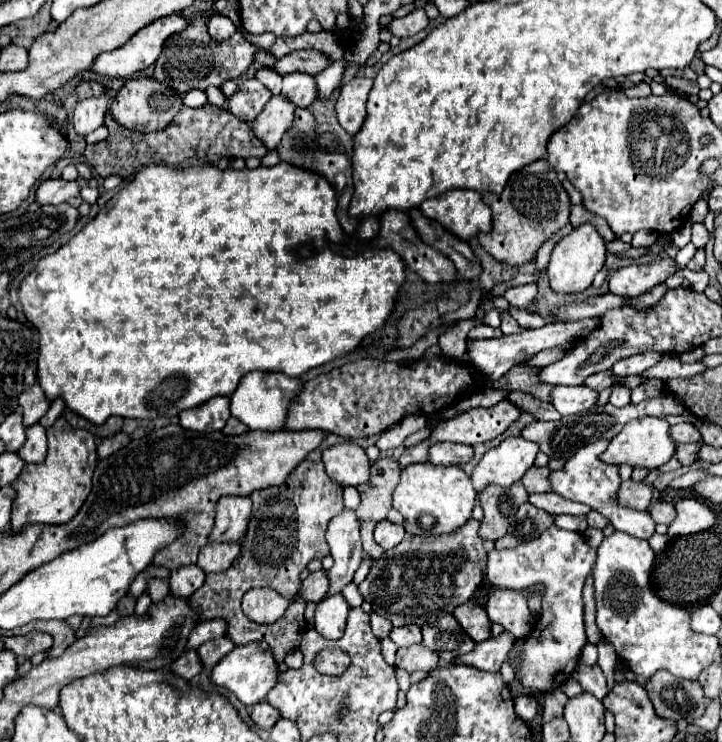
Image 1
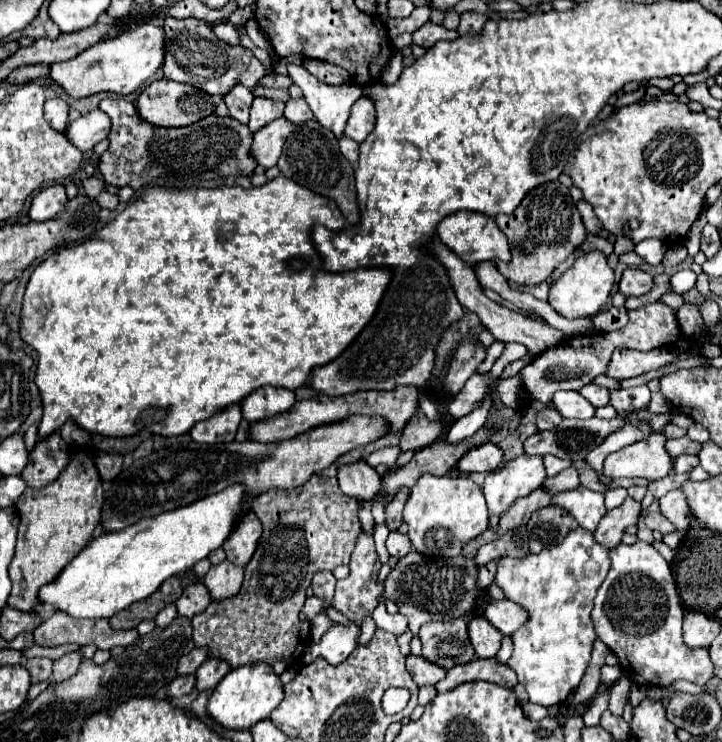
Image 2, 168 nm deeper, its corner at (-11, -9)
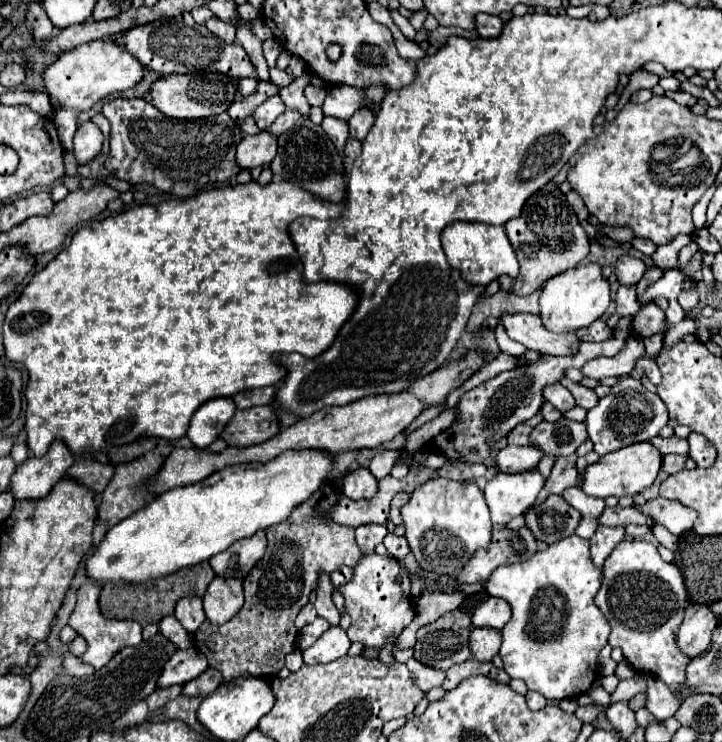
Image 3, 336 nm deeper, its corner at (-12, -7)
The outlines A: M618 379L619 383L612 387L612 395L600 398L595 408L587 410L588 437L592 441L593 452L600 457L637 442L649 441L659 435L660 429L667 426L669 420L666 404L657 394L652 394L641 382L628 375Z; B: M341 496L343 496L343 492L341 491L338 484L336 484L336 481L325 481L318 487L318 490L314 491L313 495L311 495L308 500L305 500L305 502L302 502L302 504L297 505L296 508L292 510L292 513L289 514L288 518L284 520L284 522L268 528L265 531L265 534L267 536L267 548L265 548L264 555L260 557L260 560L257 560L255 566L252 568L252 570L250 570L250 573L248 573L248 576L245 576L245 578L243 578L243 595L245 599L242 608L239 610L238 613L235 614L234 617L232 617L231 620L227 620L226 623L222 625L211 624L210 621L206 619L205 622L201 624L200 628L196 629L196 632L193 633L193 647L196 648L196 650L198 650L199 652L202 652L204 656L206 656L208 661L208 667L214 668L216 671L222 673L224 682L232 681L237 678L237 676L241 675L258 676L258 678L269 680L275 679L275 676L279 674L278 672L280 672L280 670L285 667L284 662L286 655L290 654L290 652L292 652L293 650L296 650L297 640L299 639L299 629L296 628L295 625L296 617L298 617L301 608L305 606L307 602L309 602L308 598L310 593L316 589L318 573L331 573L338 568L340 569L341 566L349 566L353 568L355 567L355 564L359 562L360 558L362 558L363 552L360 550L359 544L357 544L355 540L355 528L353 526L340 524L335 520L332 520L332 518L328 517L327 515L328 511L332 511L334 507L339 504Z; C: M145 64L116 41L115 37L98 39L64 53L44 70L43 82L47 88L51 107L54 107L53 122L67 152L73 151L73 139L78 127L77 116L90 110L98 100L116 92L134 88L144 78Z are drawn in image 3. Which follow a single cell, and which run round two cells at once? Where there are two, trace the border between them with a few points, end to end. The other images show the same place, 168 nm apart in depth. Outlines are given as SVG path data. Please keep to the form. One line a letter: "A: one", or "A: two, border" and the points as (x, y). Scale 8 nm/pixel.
A: one
B: one
C: one

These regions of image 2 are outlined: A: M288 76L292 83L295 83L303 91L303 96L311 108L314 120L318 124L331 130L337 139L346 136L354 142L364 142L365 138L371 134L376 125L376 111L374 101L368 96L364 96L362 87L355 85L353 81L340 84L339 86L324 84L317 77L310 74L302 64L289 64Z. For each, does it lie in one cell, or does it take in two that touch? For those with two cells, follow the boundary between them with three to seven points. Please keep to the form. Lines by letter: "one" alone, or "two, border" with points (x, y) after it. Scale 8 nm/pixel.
A: two, border (363, 96), (361, 95), (352, 104), (343, 128), (344, 134)

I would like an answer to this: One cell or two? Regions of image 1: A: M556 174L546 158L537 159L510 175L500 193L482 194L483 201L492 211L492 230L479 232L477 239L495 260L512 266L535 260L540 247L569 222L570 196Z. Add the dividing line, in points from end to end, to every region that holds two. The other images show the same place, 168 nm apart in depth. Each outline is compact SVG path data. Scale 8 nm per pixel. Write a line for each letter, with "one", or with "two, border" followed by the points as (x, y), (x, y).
A: one

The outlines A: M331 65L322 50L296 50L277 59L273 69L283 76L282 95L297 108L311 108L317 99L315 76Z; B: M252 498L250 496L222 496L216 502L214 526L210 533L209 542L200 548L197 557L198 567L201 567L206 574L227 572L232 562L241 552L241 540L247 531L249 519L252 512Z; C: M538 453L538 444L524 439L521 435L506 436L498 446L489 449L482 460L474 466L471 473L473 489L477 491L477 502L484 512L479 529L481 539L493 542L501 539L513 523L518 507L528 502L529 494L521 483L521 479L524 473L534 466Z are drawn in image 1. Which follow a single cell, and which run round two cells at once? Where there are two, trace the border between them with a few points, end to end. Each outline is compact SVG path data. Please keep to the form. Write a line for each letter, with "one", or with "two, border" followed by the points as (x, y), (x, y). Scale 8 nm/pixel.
A: two, border (282, 75), (293, 70), (302, 70), (315, 75)
B: two, border (209, 540), (225, 541), (240, 542)
C: two, border (520, 481), (517, 480), (507, 487), (491, 483), (477, 494)

